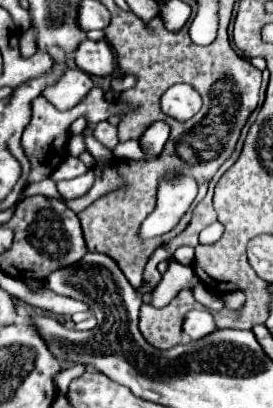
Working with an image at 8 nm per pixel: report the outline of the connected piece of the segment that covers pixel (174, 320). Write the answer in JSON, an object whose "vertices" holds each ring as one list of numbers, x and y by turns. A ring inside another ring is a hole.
{"vertices":[[190,289,181,290,166,308,156,309,143,305,139,313,140,332,154,348,168,350,180,344,184,316,192,308,208,310,202,304,196,304]]}

